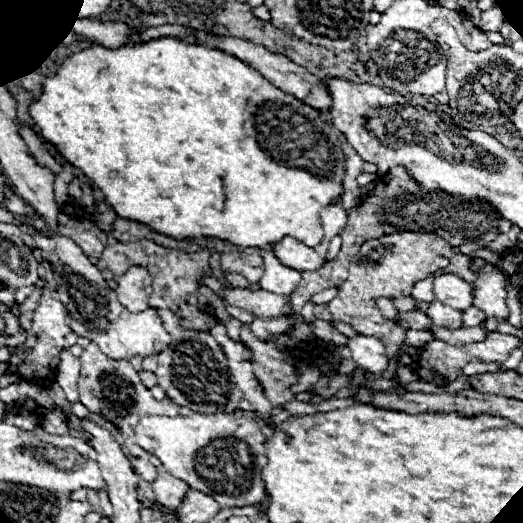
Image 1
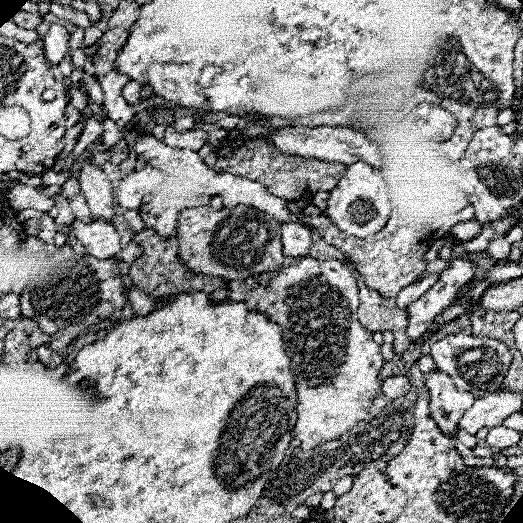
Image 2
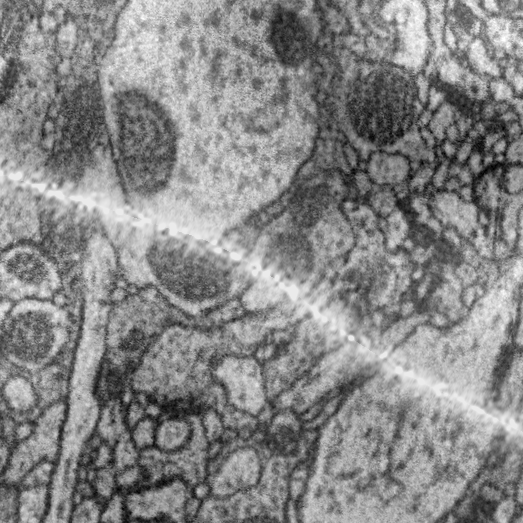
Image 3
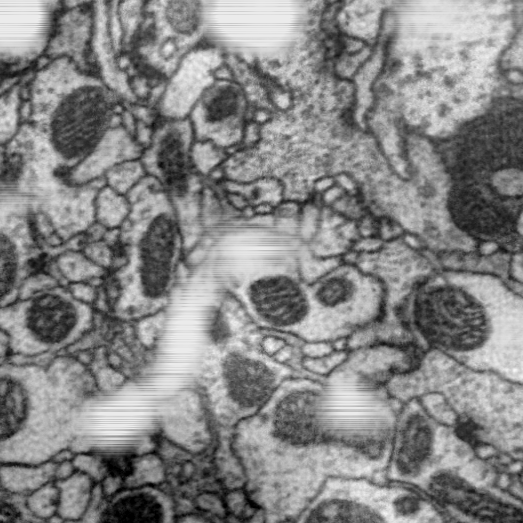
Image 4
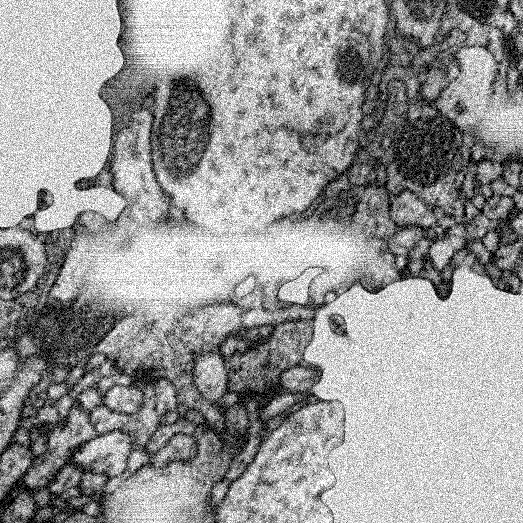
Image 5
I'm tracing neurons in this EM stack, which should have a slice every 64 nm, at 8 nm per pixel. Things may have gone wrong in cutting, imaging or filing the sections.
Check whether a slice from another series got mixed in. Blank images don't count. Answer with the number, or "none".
4

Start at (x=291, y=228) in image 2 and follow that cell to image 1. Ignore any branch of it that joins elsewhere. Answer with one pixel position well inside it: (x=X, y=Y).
(x=277, y=277)

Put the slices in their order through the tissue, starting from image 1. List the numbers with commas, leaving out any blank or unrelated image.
1, 5, 3, 2

